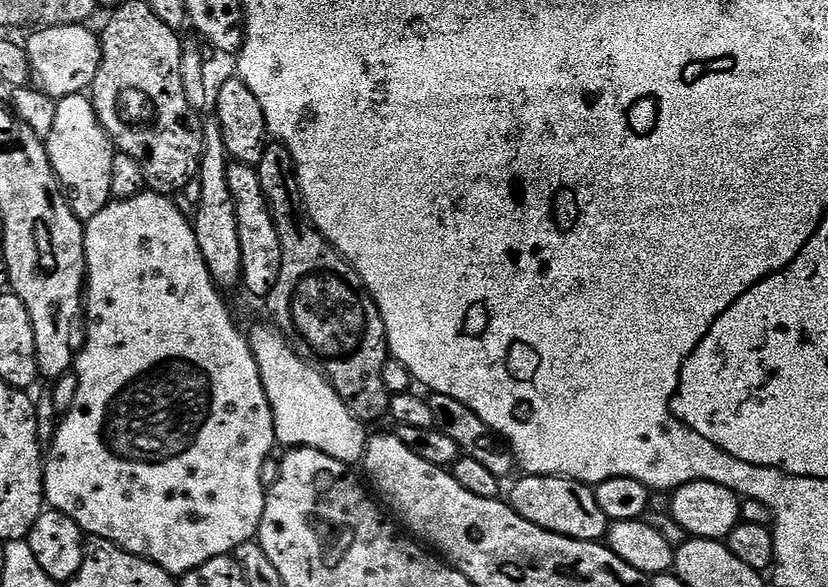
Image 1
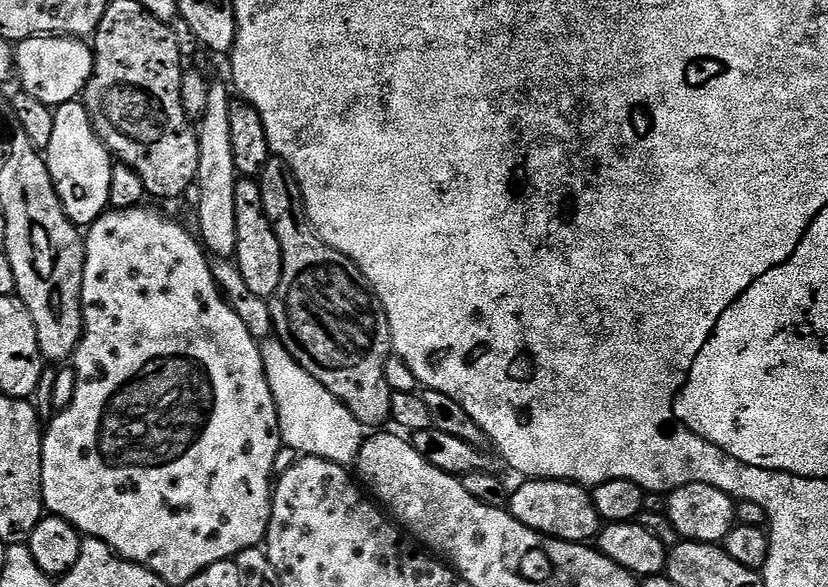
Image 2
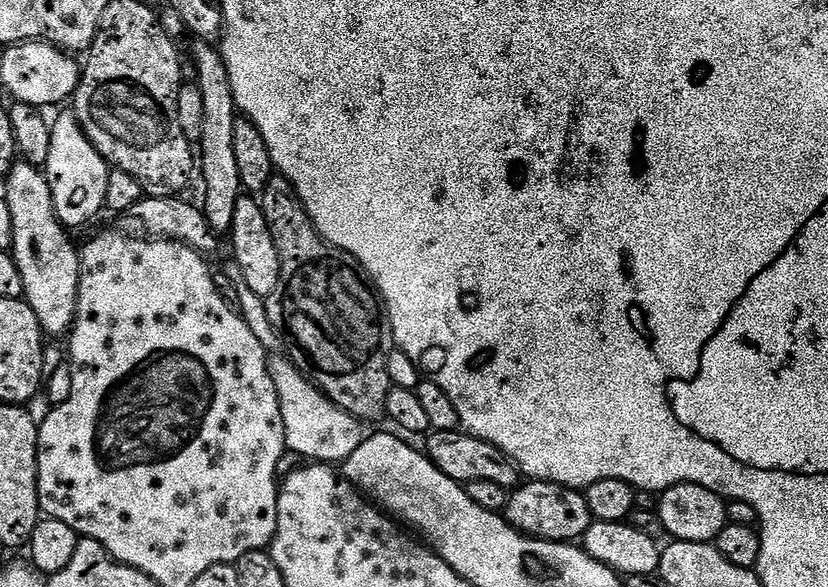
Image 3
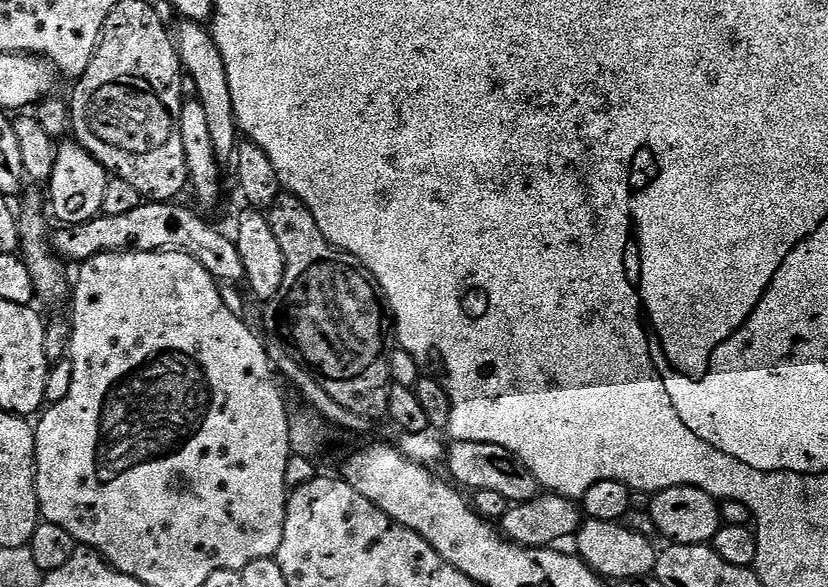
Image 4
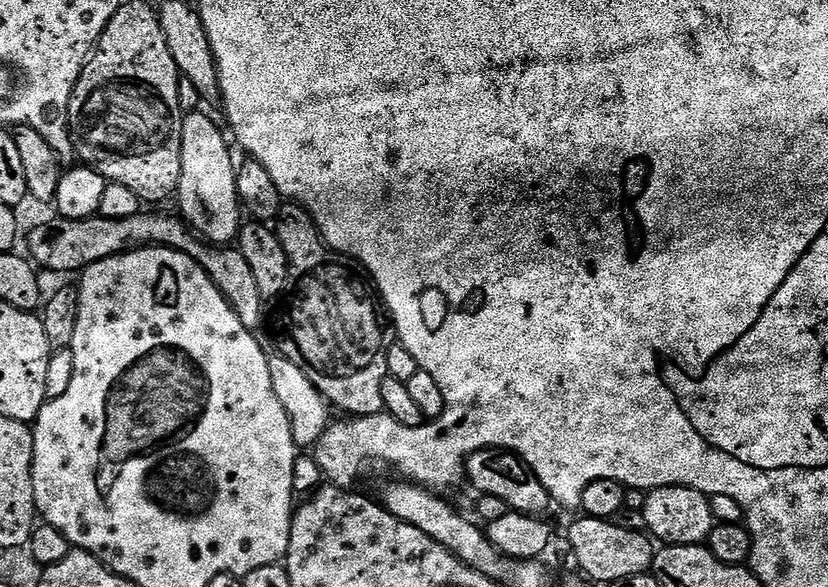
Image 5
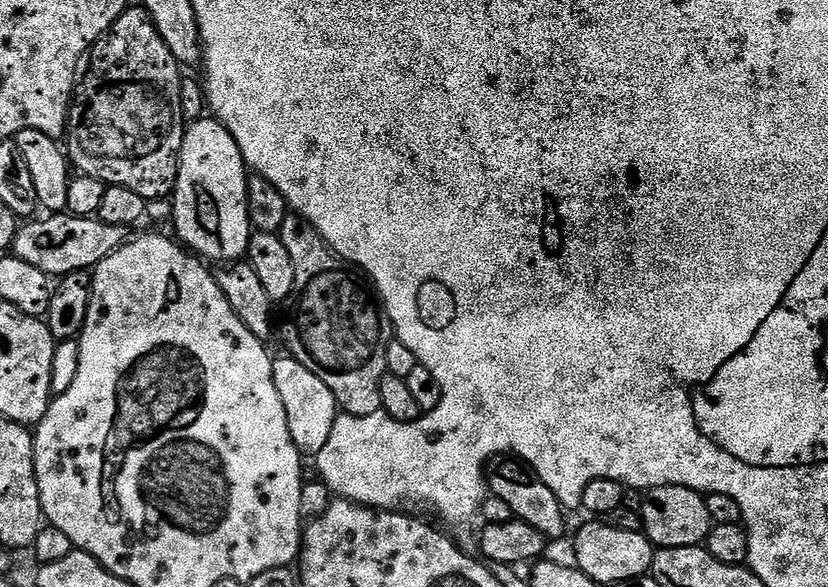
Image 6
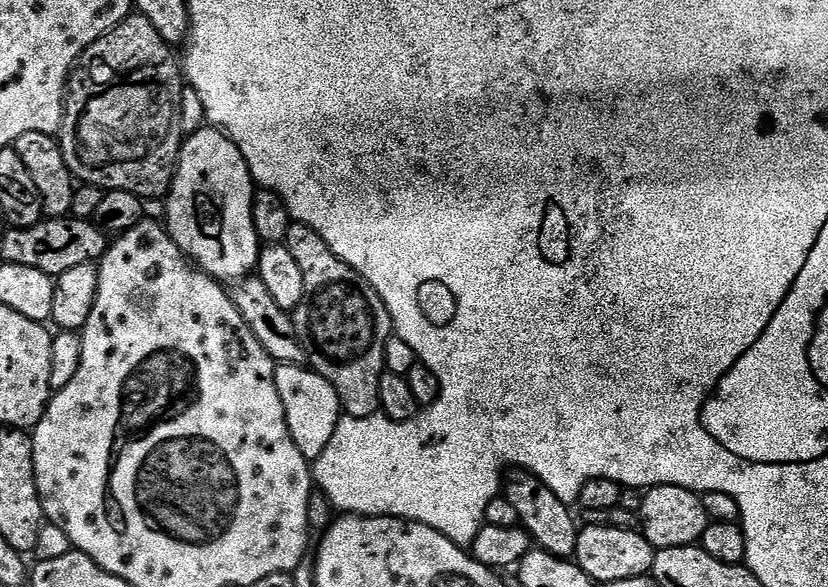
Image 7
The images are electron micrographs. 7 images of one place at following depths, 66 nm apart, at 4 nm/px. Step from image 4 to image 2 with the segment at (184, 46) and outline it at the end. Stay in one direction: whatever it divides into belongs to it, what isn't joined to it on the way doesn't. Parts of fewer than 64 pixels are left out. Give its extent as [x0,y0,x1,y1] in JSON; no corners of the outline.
[195,83,238,258]

